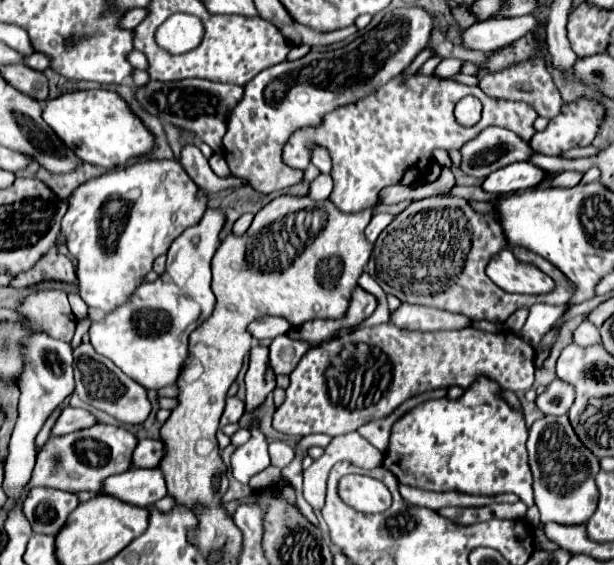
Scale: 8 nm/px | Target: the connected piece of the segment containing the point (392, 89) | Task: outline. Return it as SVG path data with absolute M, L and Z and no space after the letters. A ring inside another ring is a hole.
M396 76L396 80L390 80L382 88L378 88L374 94L358 100L356 104L346 104L342 108L336 108L336 112L330 112L330 116L324 116L324 124L316 132L296 132L292 140L288 142L288 148L284 148L284 162L292 164L294 168L308 168L311 163L311 148L313 146L324 146L334 162L332 168L332 180L334 180L334 190L332 190L332 202L344 210L344 212L360 212L364 208L376 206L378 204L378 194L382 188L392 186L392 184L414 184L422 180L428 172L428 166L432 162L432 150L434 148L444 148L444 150L458 150L460 144L476 138L484 128L488 126L500 126L516 132L522 140L530 140L534 134L532 122L536 120L536 114L528 104L524 102L502 102L502 100L492 100L480 92L478 86L464 86L452 80L444 80L438 76ZM464 96L476 96L482 102L482 120L474 128L462 128L456 118L454 118L454 106L458 100Z

